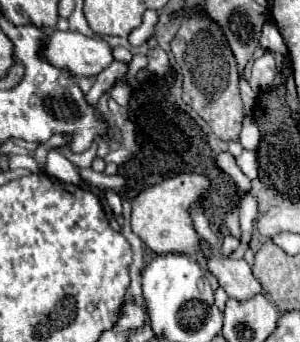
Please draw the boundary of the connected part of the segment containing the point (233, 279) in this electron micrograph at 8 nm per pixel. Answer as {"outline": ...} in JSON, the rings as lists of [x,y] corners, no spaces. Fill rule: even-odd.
{"outline":[[[221,255],[207,257],[209,271],[217,277],[219,285],[227,291],[229,297],[237,301],[247,301],[261,293],[261,283],[253,277],[251,267],[245,259],[229,259]]]}

